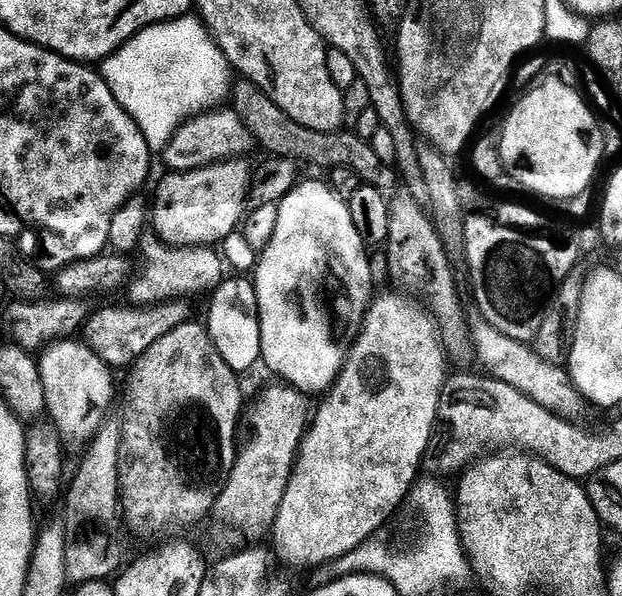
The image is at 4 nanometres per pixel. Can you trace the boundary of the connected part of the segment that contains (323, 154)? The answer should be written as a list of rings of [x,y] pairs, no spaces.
[[[238,80],[231,91],[232,108],[246,126],[254,142],[260,145],[270,156],[278,159],[296,161],[299,165],[307,164],[317,169],[353,170],[362,184],[373,186],[387,203],[394,202],[400,190],[398,172],[379,157],[378,153],[355,132],[342,129],[334,133],[315,132],[311,128],[301,127],[287,115],[271,99],[267,93],[257,88],[251,81]]]

